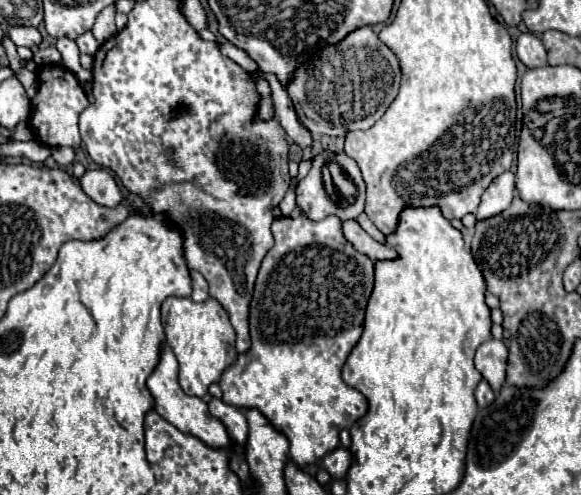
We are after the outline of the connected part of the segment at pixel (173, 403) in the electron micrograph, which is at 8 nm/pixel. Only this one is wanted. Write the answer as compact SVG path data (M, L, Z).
M163 341L163 343L161 343L159 363L157 363L155 371L151 373L151 377L147 379L147 389L149 389L149 393L153 395L153 401L155 401L155 411L157 411L163 419L167 419L169 423L173 423L179 431L199 437L199 439L201 439L203 443L207 443L209 447L229 447L229 445L231 445L231 439L229 439L229 435L227 435L223 423L221 423L219 419L215 419L215 417L209 413L207 403L203 403L199 397L187 395L187 393L179 387L177 373L179 373L177 359L175 359L171 347Z

